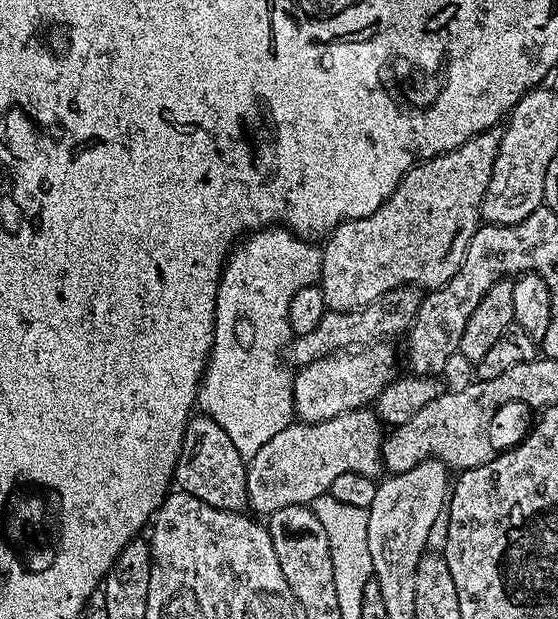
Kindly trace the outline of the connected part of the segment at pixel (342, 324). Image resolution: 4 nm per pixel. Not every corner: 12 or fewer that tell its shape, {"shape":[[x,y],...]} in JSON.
{"shape":[[419,287],[390,290],[379,306],[324,313],[310,334],[293,336],[287,363],[303,366],[412,327]]}

